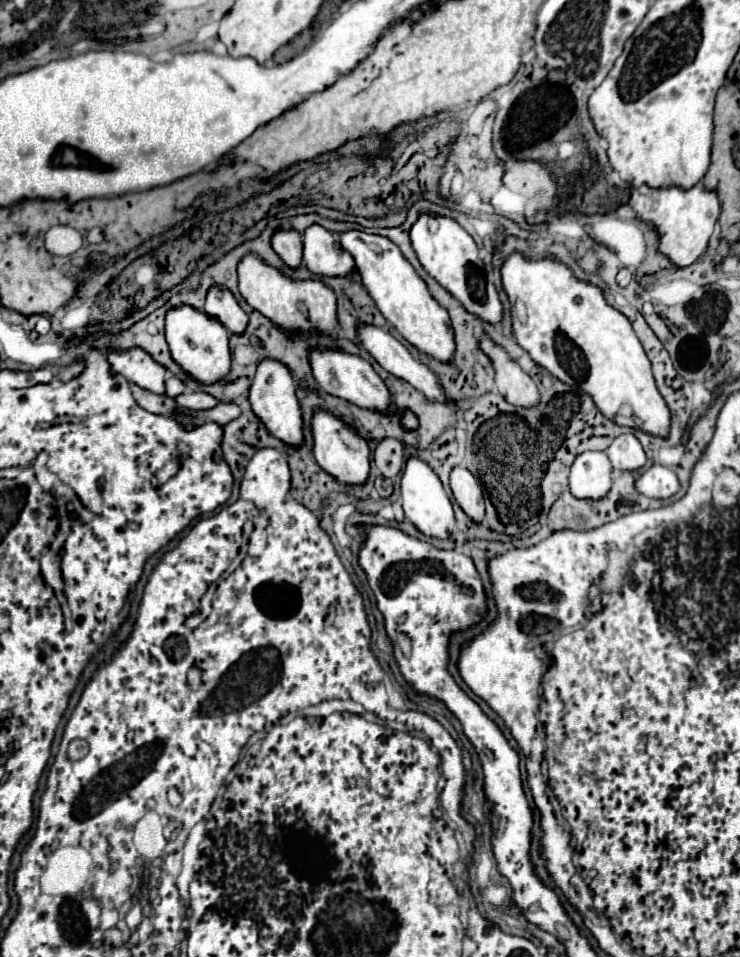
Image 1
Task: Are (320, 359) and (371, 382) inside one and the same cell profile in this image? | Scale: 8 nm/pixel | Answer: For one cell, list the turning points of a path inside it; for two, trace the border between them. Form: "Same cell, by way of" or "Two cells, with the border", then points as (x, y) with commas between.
Same cell, by way of (363, 368)

